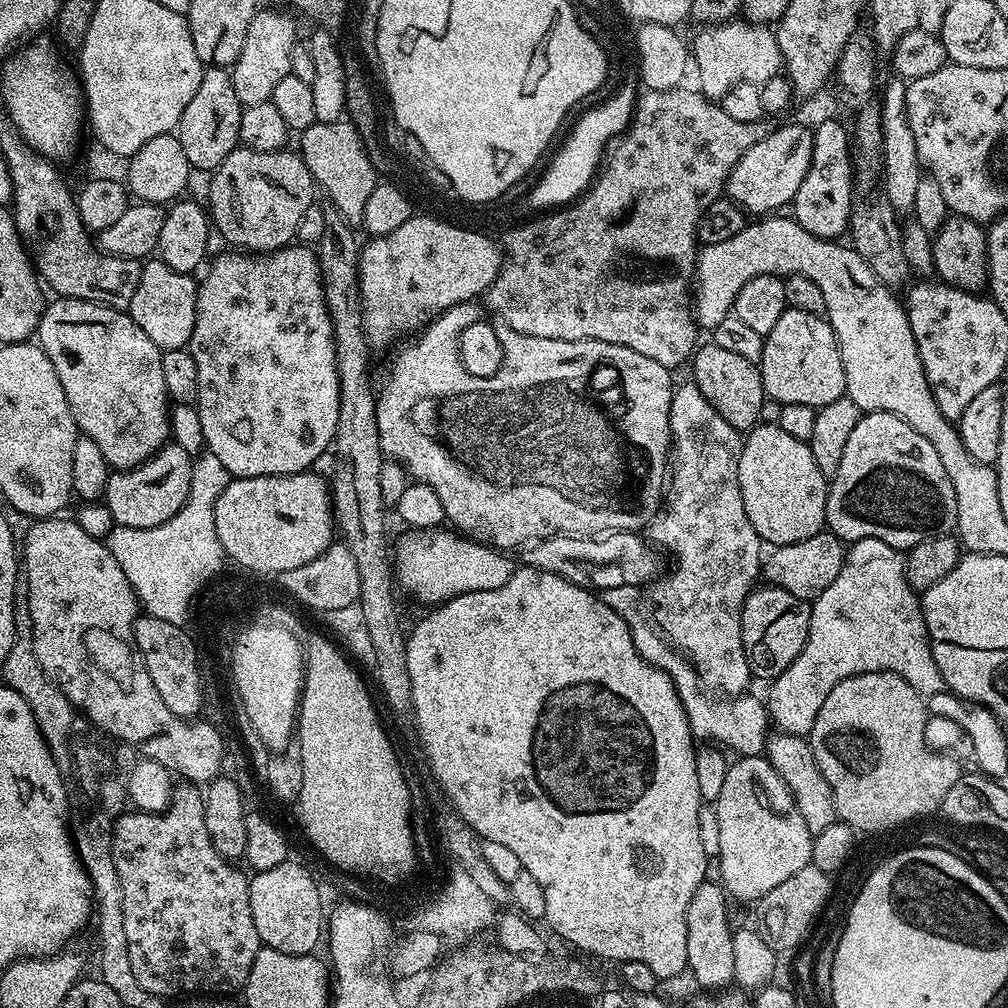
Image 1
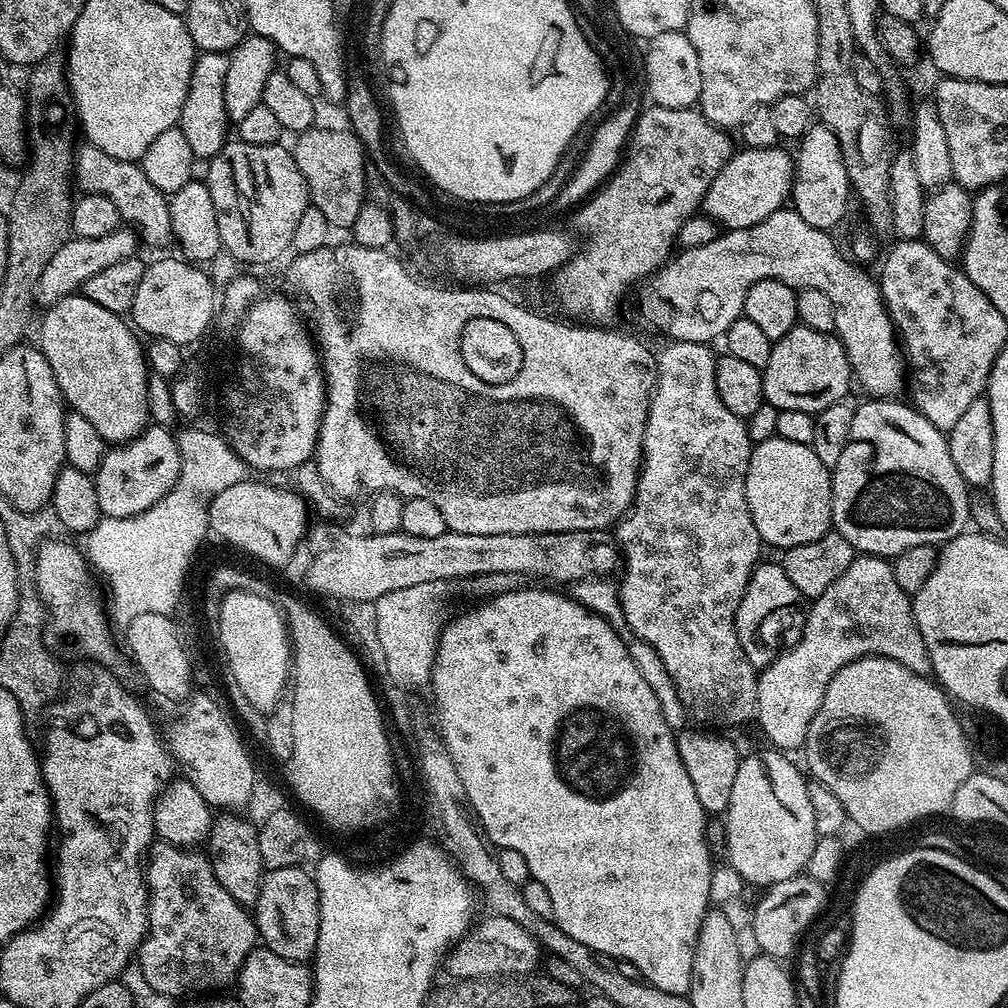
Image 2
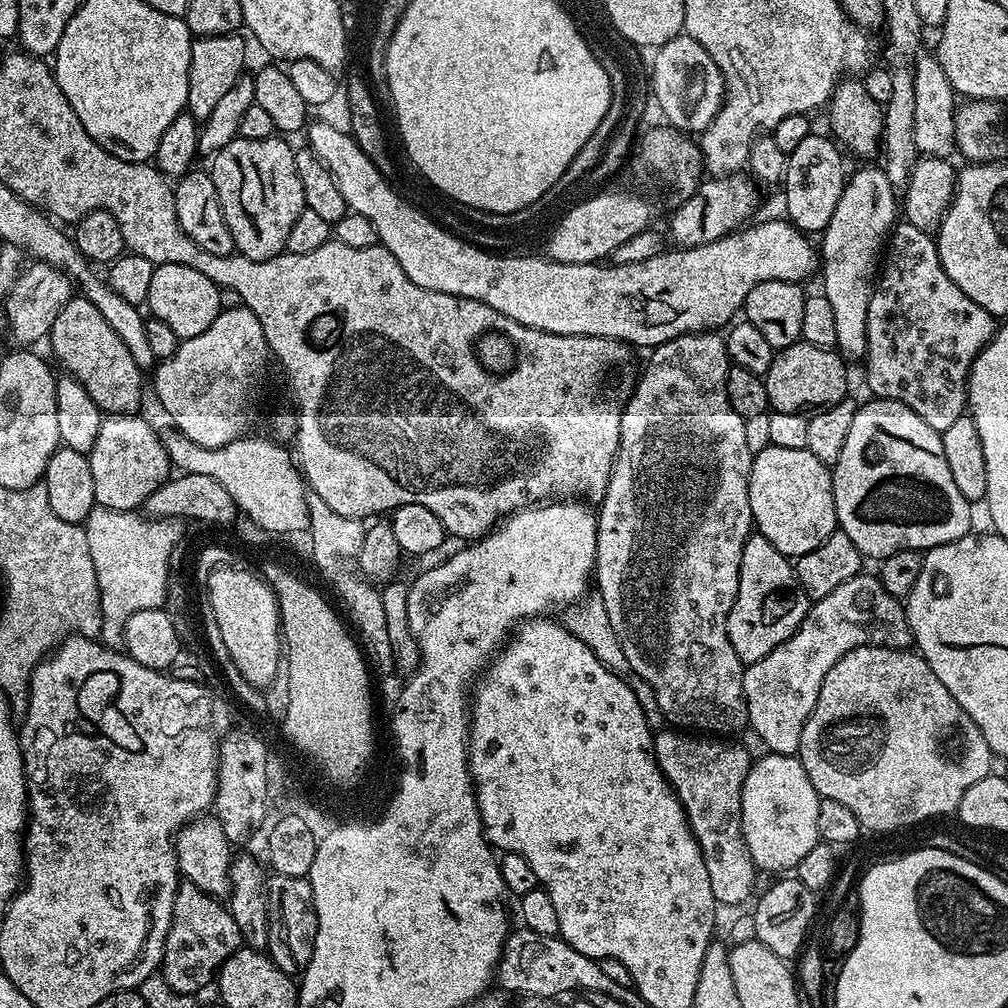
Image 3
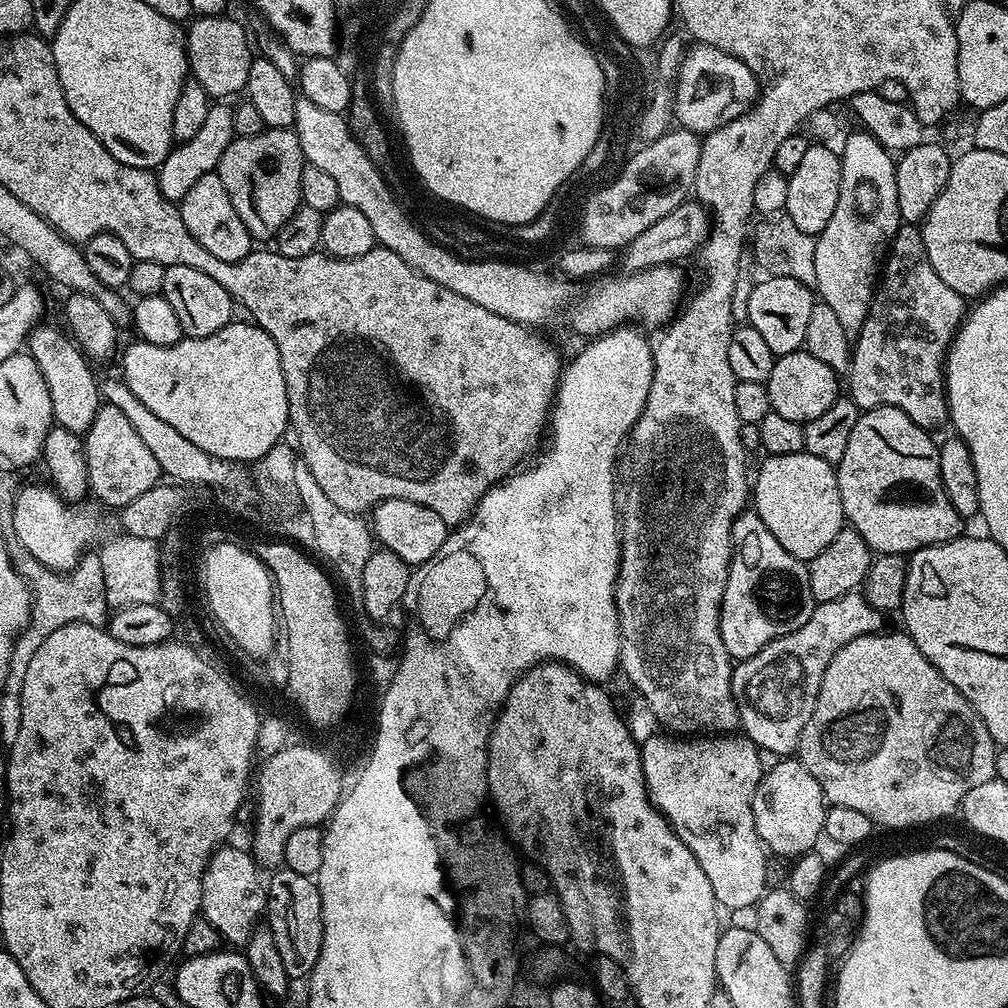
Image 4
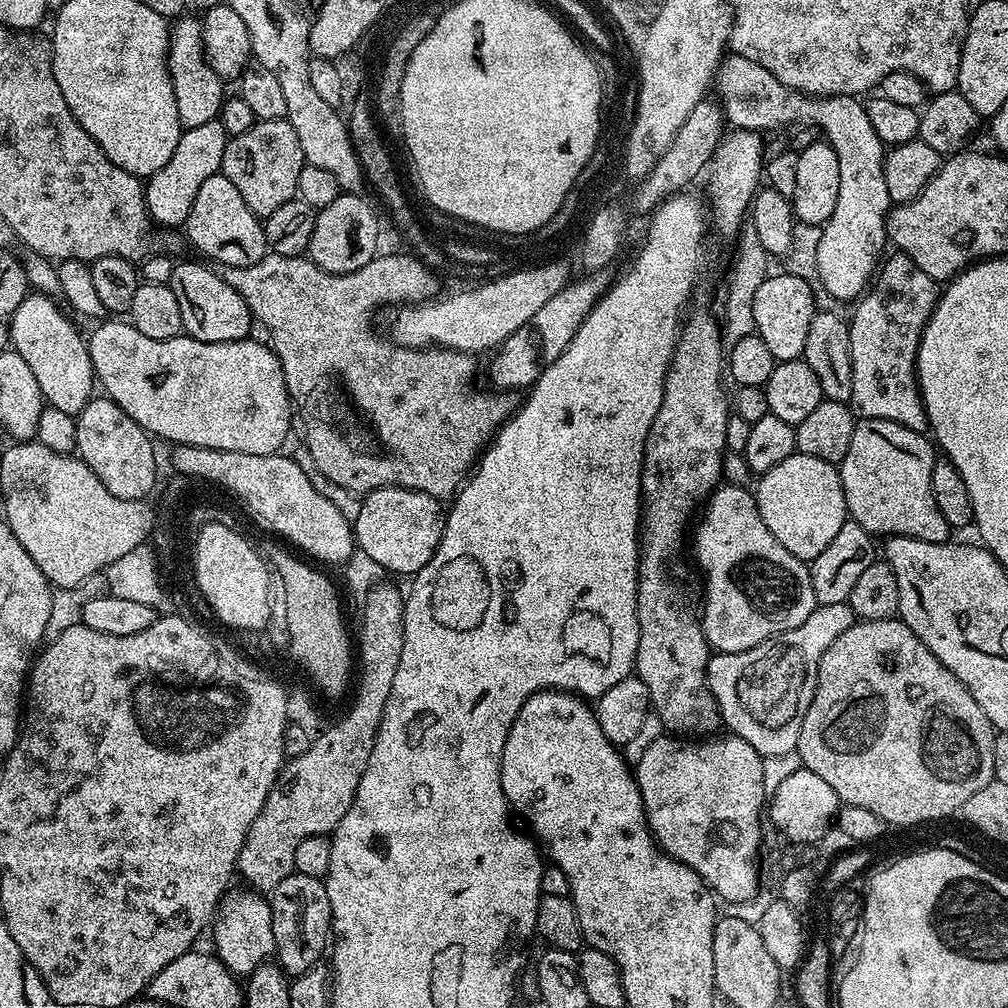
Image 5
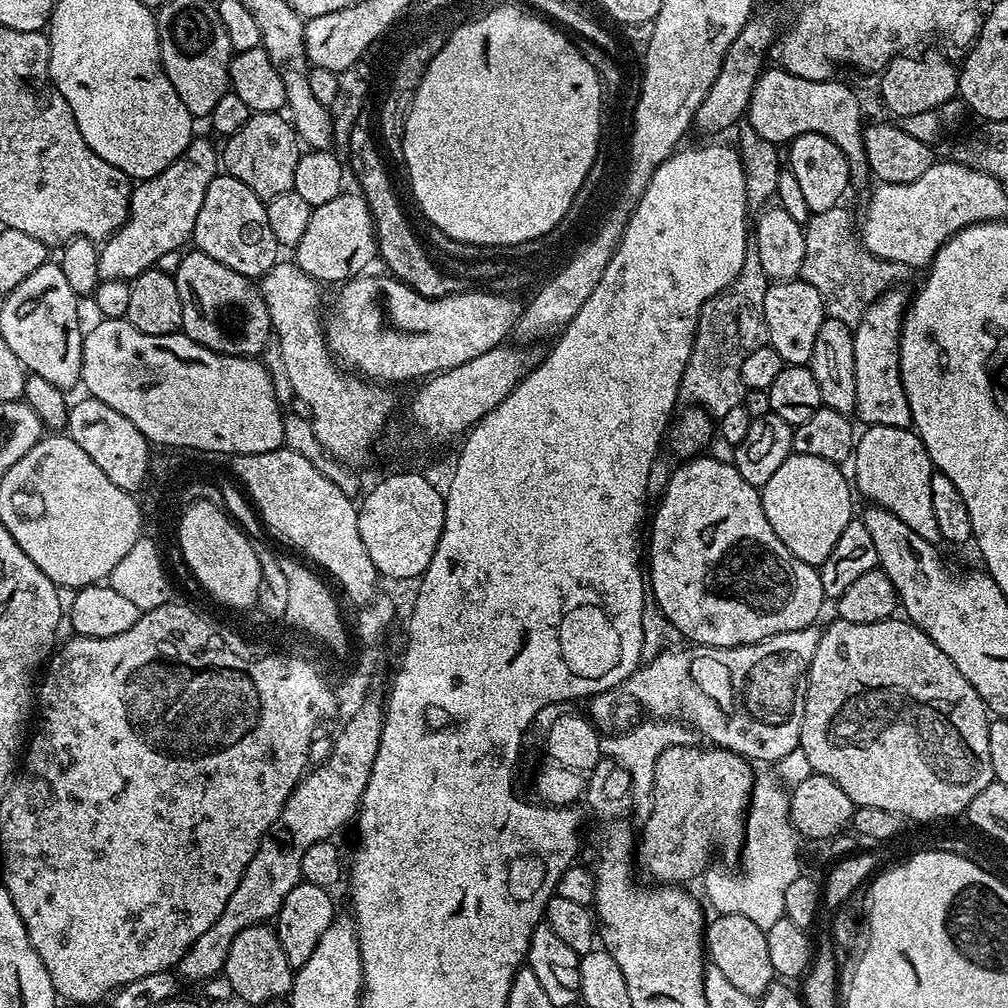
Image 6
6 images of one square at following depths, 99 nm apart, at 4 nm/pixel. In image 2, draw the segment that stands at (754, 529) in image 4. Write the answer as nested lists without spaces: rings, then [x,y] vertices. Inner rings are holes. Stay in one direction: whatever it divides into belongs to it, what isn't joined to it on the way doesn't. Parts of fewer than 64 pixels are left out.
[[[757,563],[752,571],[746,594],[736,611],[736,633],[738,642],[752,667],[757,670],[769,668],[776,659],[796,645],[804,633],[806,600],[798,586],[786,578],[783,563]]]

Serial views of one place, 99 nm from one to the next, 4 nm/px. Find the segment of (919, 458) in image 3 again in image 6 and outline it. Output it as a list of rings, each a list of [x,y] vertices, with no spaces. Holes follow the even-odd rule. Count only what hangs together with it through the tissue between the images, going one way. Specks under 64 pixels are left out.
[[[868,426],[863,431],[859,433],[854,449],[855,491],[859,495],[861,492],[869,505],[898,514],[898,518],[902,518],[902,522],[906,522],[906,526],[918,534],[918,538],[939,545],[940,531],[930,499],[930,478],[934,469],[930,454],[926,454],[926,446],[922,446],[912,428]]]

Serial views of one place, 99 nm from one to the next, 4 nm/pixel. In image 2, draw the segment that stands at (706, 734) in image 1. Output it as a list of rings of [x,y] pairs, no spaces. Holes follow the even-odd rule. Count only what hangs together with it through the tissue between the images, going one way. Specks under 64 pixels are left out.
[[[608,578],[579,580],[577,584],[571,585],[570,595],[581,606],[601,616],[626,641],[630,658],[634,662],[634,666],[638,666],[638,674],[642,674],[642,678],[646,678],[646,683],[650,686],[650,690],[654,690],[654,698],[658,698],[658,706],[662,706],[662,718],[666,718],[666,722],[673,730],[683,729],[685,727],[684,720],[686,721],[686,713],[682,698],[678,698],[678,690],[674,686],[674,682],[670,678],[666,666],[662,666],[662,660],[658,658],[655,650],[646,642],[642,642],[642,638],[632,635],[630,626],[622,614],[620,593],[617,585],[613,581],[611,584],[610,581],[611,579]]]

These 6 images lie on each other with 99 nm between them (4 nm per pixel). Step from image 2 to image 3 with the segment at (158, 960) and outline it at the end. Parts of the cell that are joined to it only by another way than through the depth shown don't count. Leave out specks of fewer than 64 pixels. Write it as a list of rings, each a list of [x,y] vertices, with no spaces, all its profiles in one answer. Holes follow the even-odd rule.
[[[189,882],[181,883],[180,889],[174,898],[174,914],[172,925],[166,938],[164,957],[160,959],[159,971],[171,988],[182,994],[192,996],[199,988],[204,988],[208,983],[217,979],[220,967],[242,947],[238,922],[234,922],[232,911],[228,909],[227,903],[221,902],[217,897],[204,892],[198,886]]]

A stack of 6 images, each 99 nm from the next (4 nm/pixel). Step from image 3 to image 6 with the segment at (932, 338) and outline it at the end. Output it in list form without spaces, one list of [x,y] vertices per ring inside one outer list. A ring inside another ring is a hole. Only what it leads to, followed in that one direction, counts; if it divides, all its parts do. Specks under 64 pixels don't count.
[[[900,286],[885,288],[852,328],[854,387],[858,393],[854,416],[857,421],[861,420],[861,425],[912,428],[910,402],[906,402],[900,373],[900,331],[909,303],[909,293],[904,293]]]

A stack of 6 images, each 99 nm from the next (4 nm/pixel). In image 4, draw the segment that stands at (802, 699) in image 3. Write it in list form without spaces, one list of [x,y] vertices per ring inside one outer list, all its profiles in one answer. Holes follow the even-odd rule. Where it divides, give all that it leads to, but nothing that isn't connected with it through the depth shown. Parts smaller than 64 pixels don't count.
[[[851,592],[842,598],[834,598],[830,602],[816,604],[810,618],[798,630],[770,642],[758,654],[739,661],[732,670],[732,693],[738,706],[740,728],[743,735],[753,740],[757,748],[774,750],[781,758],[797,751],[800,735],[810,722],[810,714],[814,714],[814,702],[818,698],[818,686],[822,686],[822,674],[826,666],[830,666],[830,658],[846,646],[846,642],[854,642],[854,638],[874,634],[885,627],[885,613],[879,612],[859,592]]]

